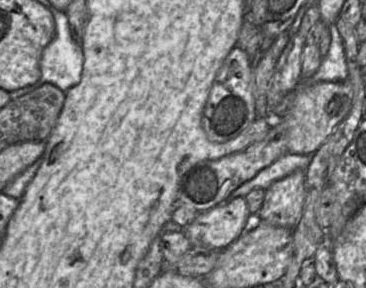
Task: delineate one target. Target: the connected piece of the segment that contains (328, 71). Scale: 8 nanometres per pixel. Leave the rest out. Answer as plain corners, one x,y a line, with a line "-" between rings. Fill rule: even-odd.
335,24
329,25
329,30
331,40
326,56
321,60
316,73
311,78
301,80
301,85
347,80
348,69
341,36

